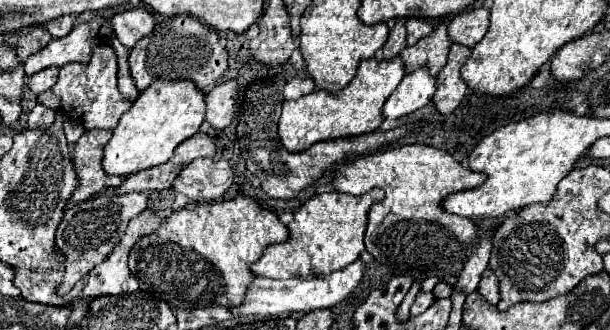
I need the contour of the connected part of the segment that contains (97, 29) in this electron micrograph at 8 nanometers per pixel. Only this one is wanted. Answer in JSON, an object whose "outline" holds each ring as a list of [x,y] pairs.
{"outline":[[[94,16],[92,20],[74,26],[68,36],[50,40],[46,48],[42,48],[40,52],[36,52],[36,56],[30,56],[24,62],[24,70],[26,74],[34,74],[50,66],[64,66],[70,62],[88,64],[92,50],[98,44],[108,44],[110,38],[112,38],[110,18]]]}

